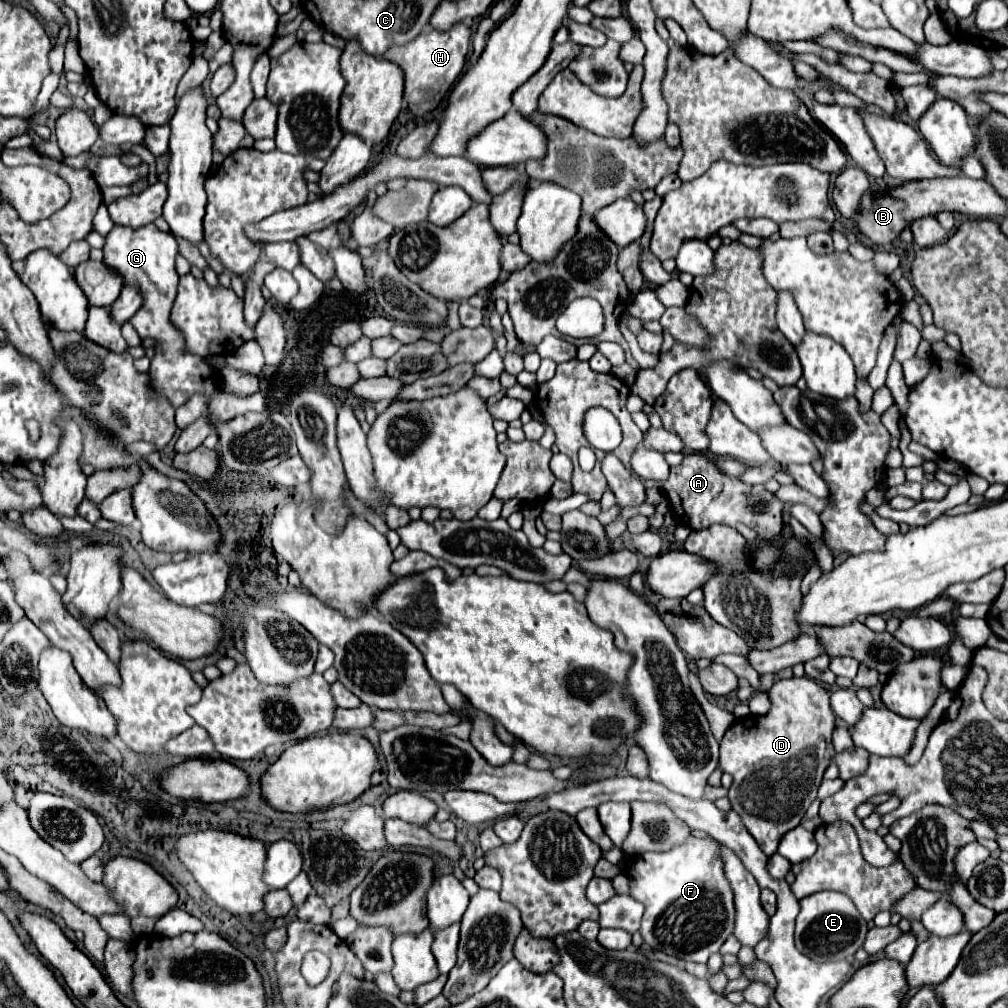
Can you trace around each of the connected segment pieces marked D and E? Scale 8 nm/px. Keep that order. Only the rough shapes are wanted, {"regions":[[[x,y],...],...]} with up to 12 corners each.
{"regions":[[[771,687],[735,721],[719,765],[769,857],[817,797],[835,755],[829,693]],[[839,891],[801,903],[795,945],[813,961],[853,959],[867,921]]]}

